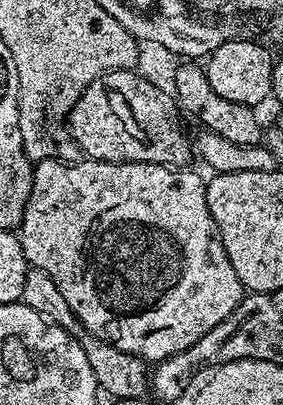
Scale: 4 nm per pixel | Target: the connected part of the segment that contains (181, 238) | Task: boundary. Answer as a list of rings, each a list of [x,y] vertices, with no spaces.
[[[38,161],[32,170],[30,199],[26,199],[24,214],[18,226],[22,251],[29,266],[46,271],[46,275],[54,279],[54,287],[62,291],[70,311],[84,325],[84,330],[95,335],[100,341],[105,341],[107,345],[113,345],[118,351],[126,351],[146,363],[159,363],[186,351],[188,347],[193,347],[194,343],[198,343],[198,339],[202,339],[202,335],[214,331],[218,323],[225,321],[246,296],[244,285],[234,271],[234,263],[230,263],[226,247],[222,247],[214,215],[210,215],[210,207],[206,203],[208,186],[205,178],[200,178],[196,173],[187,173],[188,171],[184,167],[147,165],[141,161]]]

